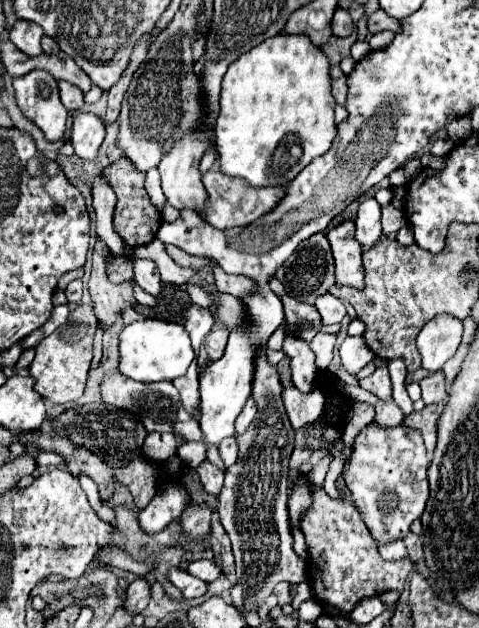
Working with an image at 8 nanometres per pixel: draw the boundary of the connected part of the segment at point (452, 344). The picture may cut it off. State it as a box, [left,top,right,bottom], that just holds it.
[418,313,462,373]

